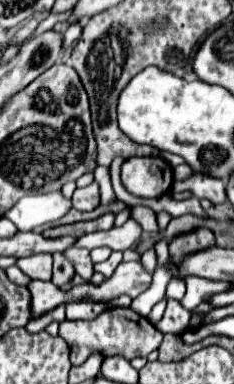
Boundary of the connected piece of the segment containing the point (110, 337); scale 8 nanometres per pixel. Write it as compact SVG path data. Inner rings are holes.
M113 307L91 321L63 321L59 325L59 337L63 337L71 349L71 363L81 365L93 353L101 353L103 357L121 355L127 361L131 361L133 357L147 357L159 347L163 333L157 327L153 327L147 317L137 315L133 309Z

